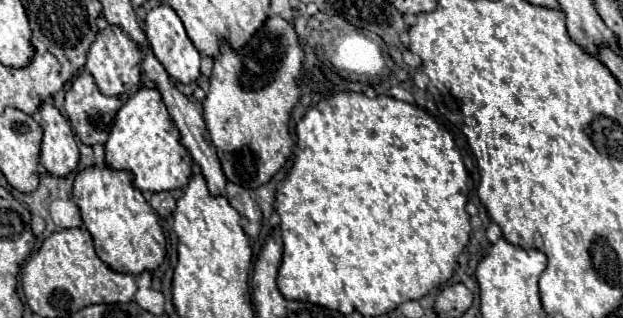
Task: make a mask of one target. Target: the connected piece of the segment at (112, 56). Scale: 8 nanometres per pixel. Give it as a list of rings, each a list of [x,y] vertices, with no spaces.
[[[108,25],[102,33],[96,35],[86,59],[86,69],[94,77],[102,95],[122,95],[128,93],[132,83],[140,81],[140,65],[144,59],[144,49],[140,49],[132,39],[128,39],[120,27]]]

